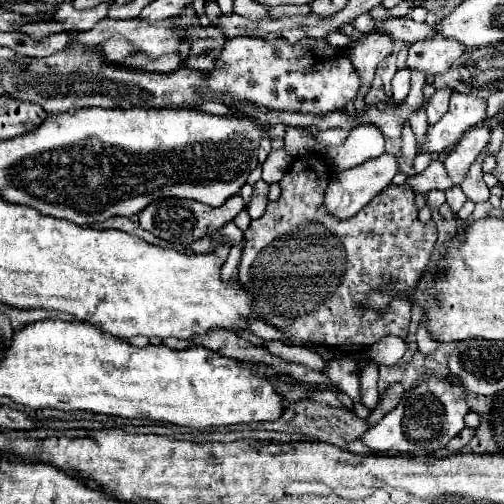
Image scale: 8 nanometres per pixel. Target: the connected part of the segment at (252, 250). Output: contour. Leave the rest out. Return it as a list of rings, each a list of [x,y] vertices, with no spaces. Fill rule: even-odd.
[[[315,154],[295,160],[291,170],[279,182],[281,198],[277,202],[269,202],[265,214],[251,220],[245,230],[237,282],[253,298],[251,312],[285,332],[295,346],[311,340],[321,346],[337,348],[345,354],[357,354],[389,334],[405,340],[411,322],[411,298],[405,292],[413,290],[423,276],[437,240],[437,228],[433,222],[421,224],[417,220],[415,194],[407,184],[389,186],[355,216],[337,220],[323,208],[323,192],[329,182],[323,178],[323,172],[329,172],[329,168]],[[385,288],[393,288],[395,294],[391,296],[389,306],[383,312],[377,312],[367,304],[367,298],[371,292]]]

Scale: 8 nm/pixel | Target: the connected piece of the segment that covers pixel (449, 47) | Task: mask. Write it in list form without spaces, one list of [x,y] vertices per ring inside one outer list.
[[[437,34],[433,40],[415,42],[409,48],[407,68],[419,70],[425,76],[435,76],[449,70],[449,66],[461,56],[463,50],[465,46],[459,46],[459,42],[455,42],[453,38],[447,40]]]

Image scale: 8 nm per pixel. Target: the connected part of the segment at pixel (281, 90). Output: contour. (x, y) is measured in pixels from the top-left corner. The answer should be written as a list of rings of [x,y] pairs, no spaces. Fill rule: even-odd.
[[[227,38],[213,68],[205,70],[203,78],[205,86],[215,94],[229,94],[239,102],[253,102],[269,110],[315,116],[343,110],[347,102],[357,98],[361,88],[361,76],[345,54],[345,48],[331,46],[321,38],[303,38],[293,46],[285,38]]]

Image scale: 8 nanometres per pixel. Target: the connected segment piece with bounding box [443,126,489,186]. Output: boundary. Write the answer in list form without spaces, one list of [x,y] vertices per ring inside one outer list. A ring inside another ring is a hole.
[[[475,126],[473,130],[465,132],[465,136],[457,142],[457,146],[447,154],[443,164],[445,164],[447,174],[455,186],[463,182],[469,166],[475,162],[477,154],[485,148],[487,140],[489,140],[489,128]]]

